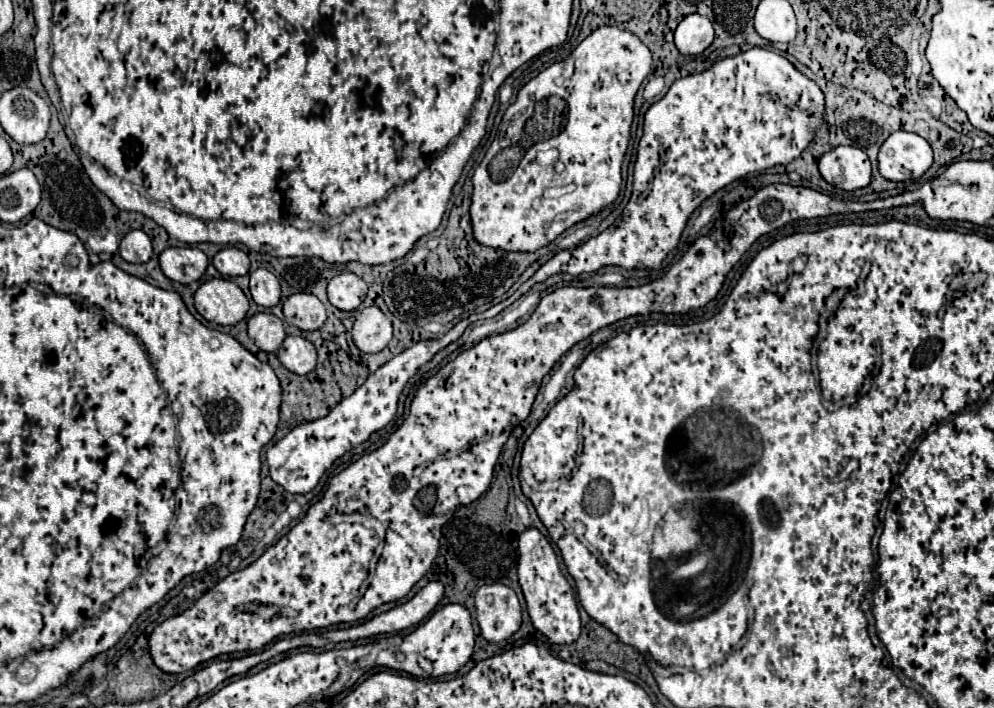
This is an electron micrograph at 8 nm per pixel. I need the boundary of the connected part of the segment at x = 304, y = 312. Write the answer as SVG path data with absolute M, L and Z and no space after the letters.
M298 292L284 302L284 318L288 324L312 332L326 322L326 308L316 296Z

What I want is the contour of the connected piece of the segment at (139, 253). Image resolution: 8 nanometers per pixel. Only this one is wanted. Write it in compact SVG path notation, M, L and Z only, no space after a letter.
M132 230L120 240L120 256L126 262L142 264L148 262L152 256L152 244L150 238L142 230Z

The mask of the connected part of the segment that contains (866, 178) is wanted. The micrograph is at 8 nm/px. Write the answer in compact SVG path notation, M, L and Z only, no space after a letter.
M838 146L826 152L818 166L822 178L842 190L866 188L872 180L870 160L858 146Z

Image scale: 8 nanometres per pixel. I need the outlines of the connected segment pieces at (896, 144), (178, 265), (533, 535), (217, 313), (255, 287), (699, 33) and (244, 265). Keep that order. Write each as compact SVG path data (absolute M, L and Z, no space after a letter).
M892 132L878 152L878 168L886 180L920 178L932 166L930 144L912 132Z
M182 246L182 248L166 248L160 254L160 268L162 272L180 284L192 284L200 280L200 276L206 272L208 258L202 250Z
M528 528L520 534L520 558L518 558L518 582L524 592L528 616L538 632L542 632L554 644L572 644L580 636L580 614L574 592L564 578L558 558L548 540L536 530Z
M228 278L204 282L194 294L194 306L204 320L220 326L234 326L248 314L246 294Z
M258 268L250 272L250 294L256 304L272 308L280 302L280 282L266 268Z
M690 14L674 30L674 44L680 54L692 56L704 52L714 40L712 22L706 16Z
M234 246L230 248L222 248L216 256L214 256L214 268L222 274L222 276L246 276L250 270L250 260L248 254L244 250L238 250Z

